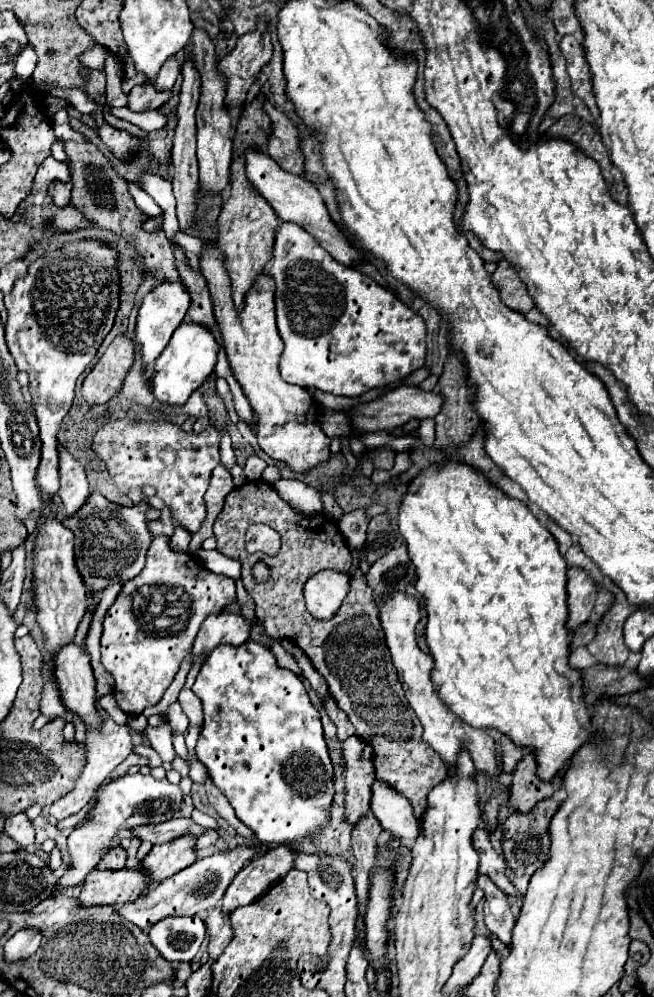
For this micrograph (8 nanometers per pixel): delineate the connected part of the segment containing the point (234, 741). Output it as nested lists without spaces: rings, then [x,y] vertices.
[[[247,640],[241,646],[215,648],[203,662],[191,690],[201,698],[205,714],[195,754],[205,764],[213,784],[233,806],[237,818],[255,832],[257,840],[277,846],[295,844],[327,828],[335,796],[333,764],[319,712],[311,704],[301,678],[277,666],[277,658],[269,648]]]

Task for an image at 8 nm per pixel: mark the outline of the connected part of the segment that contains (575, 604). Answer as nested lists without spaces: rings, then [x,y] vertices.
[[[569,568],[567,572],[567,606],[569,620],[567,630],[573,632],[589,620],[589,614],[595,604],[595,584],[581,568]]]

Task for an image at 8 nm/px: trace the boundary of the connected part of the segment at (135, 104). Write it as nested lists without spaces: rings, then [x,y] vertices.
[[[149,84],[149,86],[135,86],[127,94],[127,100],[129,100],[129,104],[127,104],[129,110],[145,112],[145,110],[155,110],[161,104],[165,104],[167,102],[167,92],[157,92],[153,88],[153,84]]]

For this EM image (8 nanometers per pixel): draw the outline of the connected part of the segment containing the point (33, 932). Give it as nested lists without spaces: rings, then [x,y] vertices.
[[[21,928],[5,944],[5,962],[19,962],[33,956],[41,948],[43,932],[37,928]]]

